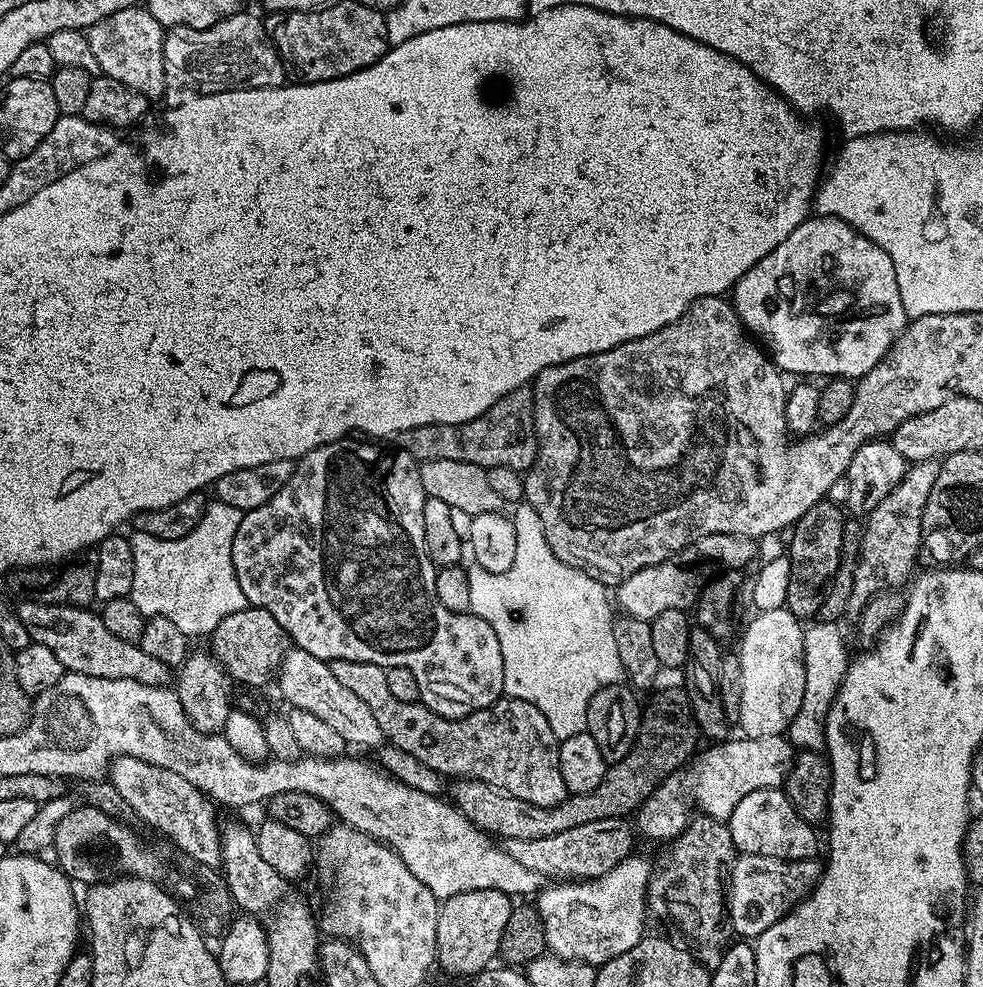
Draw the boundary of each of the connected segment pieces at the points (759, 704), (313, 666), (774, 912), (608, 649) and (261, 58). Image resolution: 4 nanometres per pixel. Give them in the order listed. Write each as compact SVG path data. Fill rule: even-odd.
M786 607L756 612L740 636L742 702L738 726L747 738L784 736L802 703L806 685L802 620Z
M295 646L289 647L284 653L284 660L280 663L278 684L280 692L288 706L298 710L310 710L310 714L322 718L338 734L342 734L345 745L361 744L364 748L379 749L385 743L382 730L378 726L374 714L366 707L362 698L357 698L351 690L346 690L334 674L330 674L328 664L323 660L314 658L314 654L306 654L306 650Z
M758 854L737 855L726 876L726 920L740 938L762 935L778 922L798 901L803 900L820 880L819 859L783 860Z
M517 531L514 566L510 566L510 570L494 574L482 570L482 566L475 563L467 569L472 603L470 611L473 616L490 622L494 634L498 634L498 646L502 650L504 696L538 706L538 710L546 714L546 722L550 722L550 730L554 730L554 738L559 742L574 738L574 734L587 732L586 710L590 706L590 698L594 698L600 688L621 683L625 674L622 658L618 658L618 646L614 646L613 605L610 603L609 589L608 592L604 589L605 581L591 571L562 562L554 550L550 550L545 532L536 532Z
M245 10L230 18L220 20L206 30L193 28L174 28L164 38L165 86L167 95L172 98L184 98L189 94L214 94L215 92L233 92L243 88L282 88L286 83L284 64L272 44L269 29L263 19L251 16Z

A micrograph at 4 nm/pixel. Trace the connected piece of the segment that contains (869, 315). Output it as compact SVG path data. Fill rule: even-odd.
M819 214L803 220L794 230L794 234L786 238L786 242L774 246L774 250L770 250L766 258L762 258L753 268L746 270L746 274L742 274L735 288L731 289L730 303L736 309L738 318L743 322L745 329L766 349L772 363L780 369L781 373L793 372L796 378L824 376L823 378L843 378L853 382L859 380L861 376L874 370L878 362L882 362L882 358L890 350L892 343L899 338L910 320L902 306L902 294L898 290L898 278L894 278L894 262L890 262L890 254L886 254L886 250L882 250L877 244L861 236L846 221Z

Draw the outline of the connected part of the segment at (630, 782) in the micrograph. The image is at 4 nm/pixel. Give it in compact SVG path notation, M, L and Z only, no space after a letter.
M680 686L664 688L643 709L640 733L630 754L626 754L622 762L611 765L602 782L598 782L598 787L590 790L590 794L569 795L558 806L543 808L499 792L486 782L457 779L453 788L451 785L450 800L475 828L493 838L504 836L505 841L546 838L550 834L562 834L562 830L574 830L574 826L582 826L586 822L598 822L602 818L628 818L646 802L646 798L652 796L652 791L671 772L683 769L693 759L697 751L696 738L698 731L687 691Z

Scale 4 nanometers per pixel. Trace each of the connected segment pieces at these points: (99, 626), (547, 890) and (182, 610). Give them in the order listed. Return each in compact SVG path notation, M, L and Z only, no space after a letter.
M29 600L19 601L15 605L15 610L22 626L26 626L26 634L30 634L32 643L46 646L46 650L52 651L54 658L58 658L58 662L62 662L67 671L94 678L133 680L159 688L169 683L170 669L167 666L158 662L158 658L150 658L150 654L146 654L146 650L142 650L139 644L122 642L122 638L114 638L114 634L106 630L102 618L95 611L39 604Z
M633 854L601 876L545 887L534 903L542 918L547 951L564 960L585 960L597 966L626 954L646 935L644 916L653 871L654 864L646 857Z
M213 499L205 507L198 526L186 538L159 540L141 532L128 536L134 550L134 586L130 598L145 618L170 618L182 634L208 638L222 618L230 618L230 614L249 607L242 586L238 586L232 561L232 543L234 534L238 534L241 515L234 506Z

